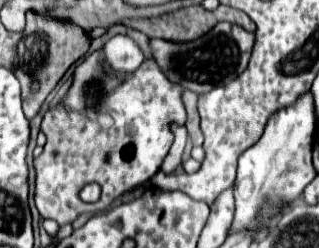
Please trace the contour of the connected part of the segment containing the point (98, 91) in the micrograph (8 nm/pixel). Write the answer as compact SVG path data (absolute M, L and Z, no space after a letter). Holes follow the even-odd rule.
M102 50L92 52L82 60L80 66L74 70L72 84L62 98L60 104L48 108L42 120L42 132L46 134L48 142L44 146L44 152L34 160L36 168L36 190L34 190L34 202L42 218L52 218L60 226L72 224L82 212L102 212L110 208L110 204L124 192L148 182L162 166L172 142L174 134L170 130L172 124L184 124L186 122L186 108L182 102L184 88L176 82L172 82L156 64L154 58L144 60L144 64L132 72L126 80L120 80L118 76L106 72L108 64L102 58ZM96 182L102 188L102 196L94 204L86 204L78 198L78 192L84 184Z

